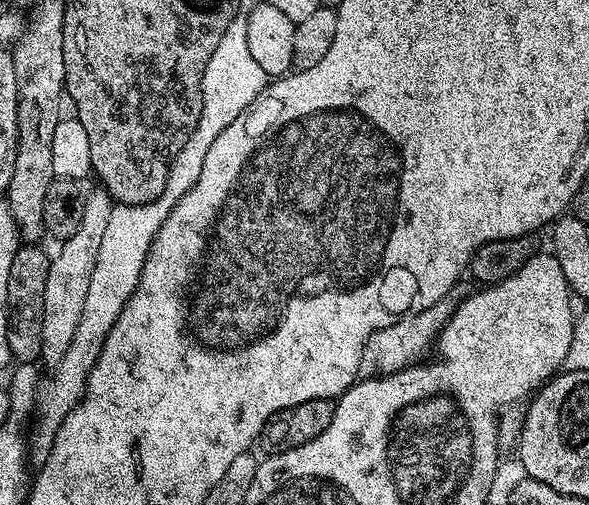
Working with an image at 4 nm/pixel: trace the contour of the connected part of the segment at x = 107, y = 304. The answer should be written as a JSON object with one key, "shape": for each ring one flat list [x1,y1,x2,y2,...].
{"shape":[[235,20,228,28,228,32,224,32,220,44,216,44,216,52,212,52,212,60,208,60,208,68,204,68,200,120,196,124,192,136,188,136,184,148,180,148,180,152,174,157,168,172,168,180,164,184,164,192,160,192,160,196,156,196,156,200,152,200,148,204,136,204,135,206,115,204,112,208,112,216,108,216,108,225,100,243,100,253,96,255,96,269,92,272,92,281,88,283,88,296,84,300,84,312,80,312,80,324,76,324,72,344,68,346,64,360,58,366,53,367,51,374,54,375,51,378,43,377,38,384,33,413,36,421,32,426,33,433,28,438,28,454,33,461,35,458,35,463,41,464,46,461,46,457,50,454,50,443,54,434,68,416,68,412,72,412,74,405,86,393,88,376,100,356,102,341,105,340,108,332,112,332,112,324,116,324,116,320,126,307,126,301,130,299,132,292,136,292,138,282,142,279,144,260,152,248,156,232,160,232,160,228,164,224,164,220,168,220,172,208,176,208,176,204,190,191,192,184,196,184,197,178,200,177,200,168,204,168,204,156,208,156,208,148,212,148,212,142,216,140,216,136,220,136,220,132,224,132,224,128,228,128,228,124,232,124,232,120,236,120,236,116,240,116,240,112,244,112,244,108,248,108,248,104,252,104,252,100,256,100,256,96,260,96,260,92,267,84,268,75,264,72,264,68,260,68,260,64,256,64,252,51,248,49,246,27,241,21]]}

